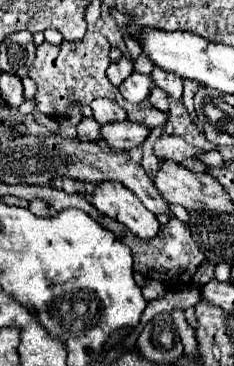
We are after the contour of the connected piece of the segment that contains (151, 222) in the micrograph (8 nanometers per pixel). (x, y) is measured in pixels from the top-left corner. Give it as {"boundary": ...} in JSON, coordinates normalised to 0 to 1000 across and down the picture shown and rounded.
{"boundary":[[[496,495],[419,500],[393,533],[393,555],[436,587],[462,587],[470,598],[521,609],[598,653],[624,653],[624,658],[658,653],[684,626],[667,587],[650,587],[607,560],[607,549],[521,500],[496,500]]]}

